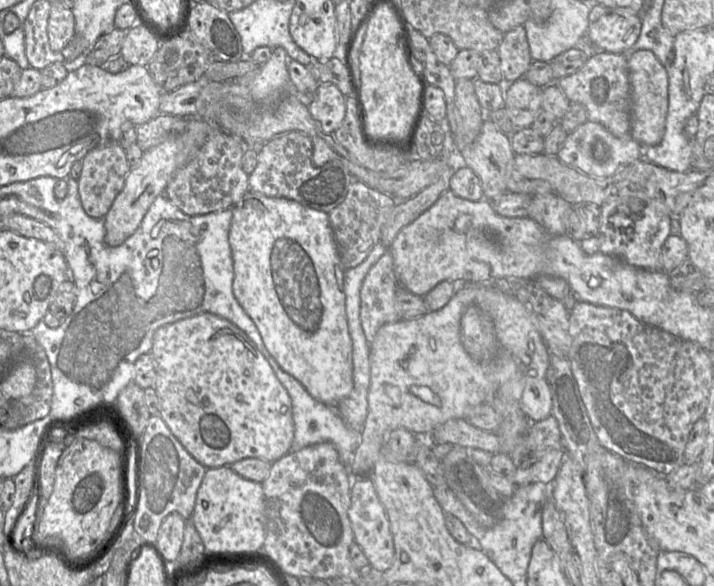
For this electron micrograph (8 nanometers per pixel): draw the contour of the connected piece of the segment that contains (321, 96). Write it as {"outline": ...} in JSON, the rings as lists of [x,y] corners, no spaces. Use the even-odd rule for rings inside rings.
{"outline":[[[319,83],[307,108],[326,134],[333,134],[341,125],[346,112],[346,97],[332,83]]]}

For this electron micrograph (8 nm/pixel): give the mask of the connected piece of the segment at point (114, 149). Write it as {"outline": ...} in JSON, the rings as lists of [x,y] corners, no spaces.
{"outline":[[[119,143],[90,150],[82,159],[82,171],[78,179],[78,193],[85,213],[93,219],[103,219],[117,195],[125,185],[130,172],[125,150]]]}

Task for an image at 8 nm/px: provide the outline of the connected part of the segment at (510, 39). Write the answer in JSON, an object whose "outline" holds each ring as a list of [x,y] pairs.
{"outline":[[[523,25],[504,34],[497,48],[501,59],[501,71],[504,85],[525,76],[532,63],[526,30]]]}

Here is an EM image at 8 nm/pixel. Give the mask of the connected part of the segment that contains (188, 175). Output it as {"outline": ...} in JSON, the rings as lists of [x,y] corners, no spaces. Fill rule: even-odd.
{"outline":[[[215,127],[214,132],[189,162],[175,172],[164,195],[189,216],[205,215],[233,208],[249,191],[249,175],[242,169],[245,149],[242,141]]]}

